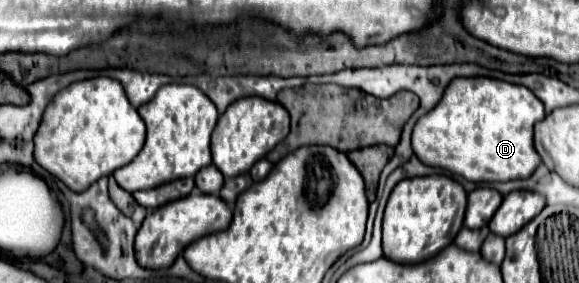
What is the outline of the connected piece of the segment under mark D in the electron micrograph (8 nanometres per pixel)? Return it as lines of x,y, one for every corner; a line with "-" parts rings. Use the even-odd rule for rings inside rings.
456,77
446,87
440,103
434,111
422,115
412,131
412,151
424,163
432,167
442,167
450,173
462,175
474,183
492,183
492,181
512,181
524,179
534,173
542,163
532,145
534,123
546,117
540,99
522,85
510,85
500,79
490,77

